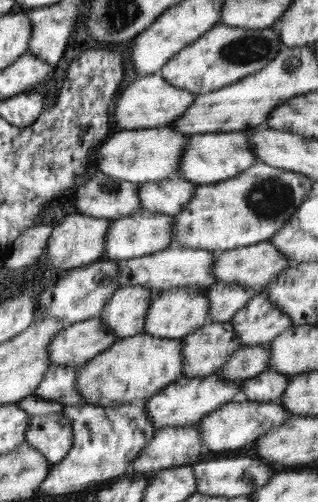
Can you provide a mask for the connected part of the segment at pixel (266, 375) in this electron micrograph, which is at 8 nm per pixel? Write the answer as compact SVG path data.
M265 370L256 377L242 382L243 392L247 399L255 402L279 402L281 395L288 387L288 374Z

